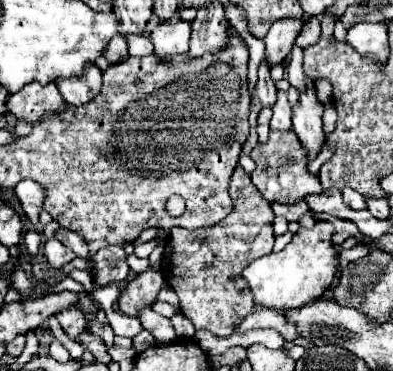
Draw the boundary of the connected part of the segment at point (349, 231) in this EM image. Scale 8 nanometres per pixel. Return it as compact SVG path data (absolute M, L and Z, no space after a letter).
M317 215L319 219L325 219L325 221L331 221L333 225L335 225L335 235L333 235L333 243L339 247L345 239L349 239L349 237L355 237L357 241L361 241L361 243L371 243L371 239L367 239L367 237L363 237L359 231L357 231L357 227L355 225L351 225L351 223L347 223L347 221L341 221L341 219L333 219L333 217L329 217L329 215Z

